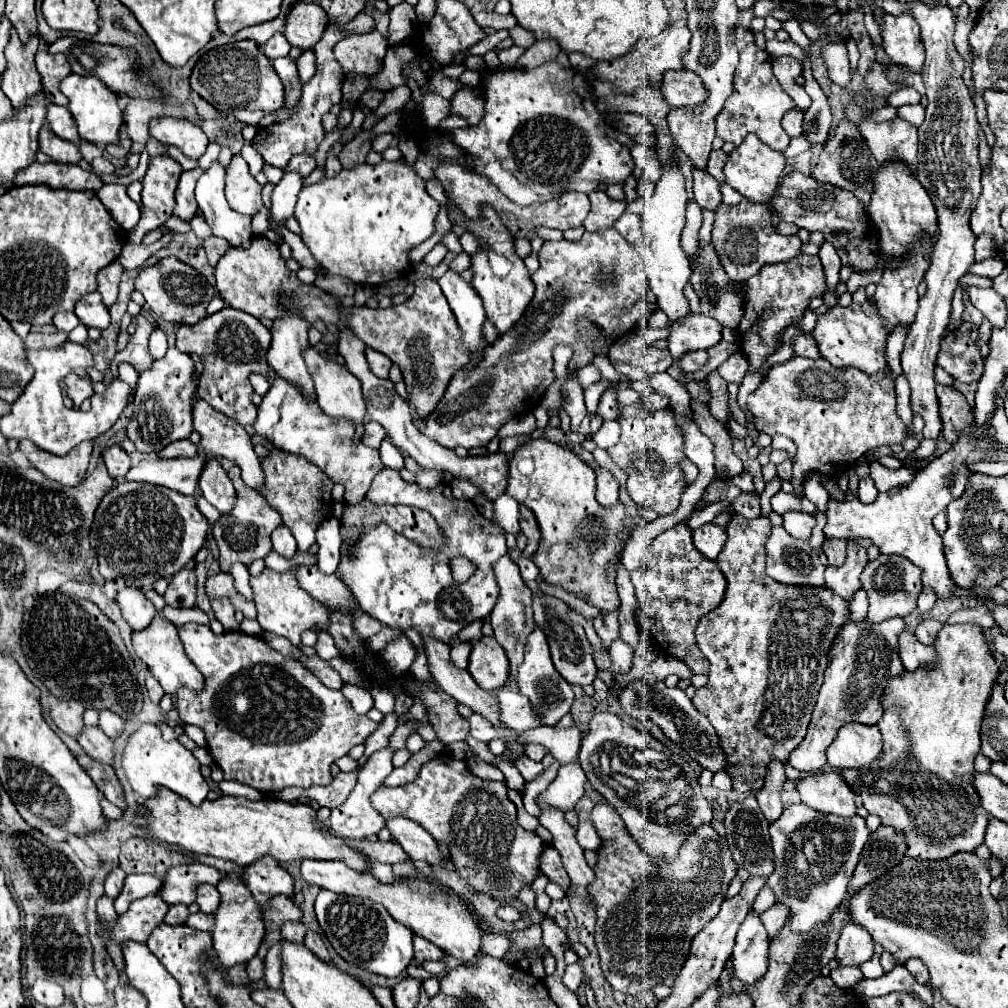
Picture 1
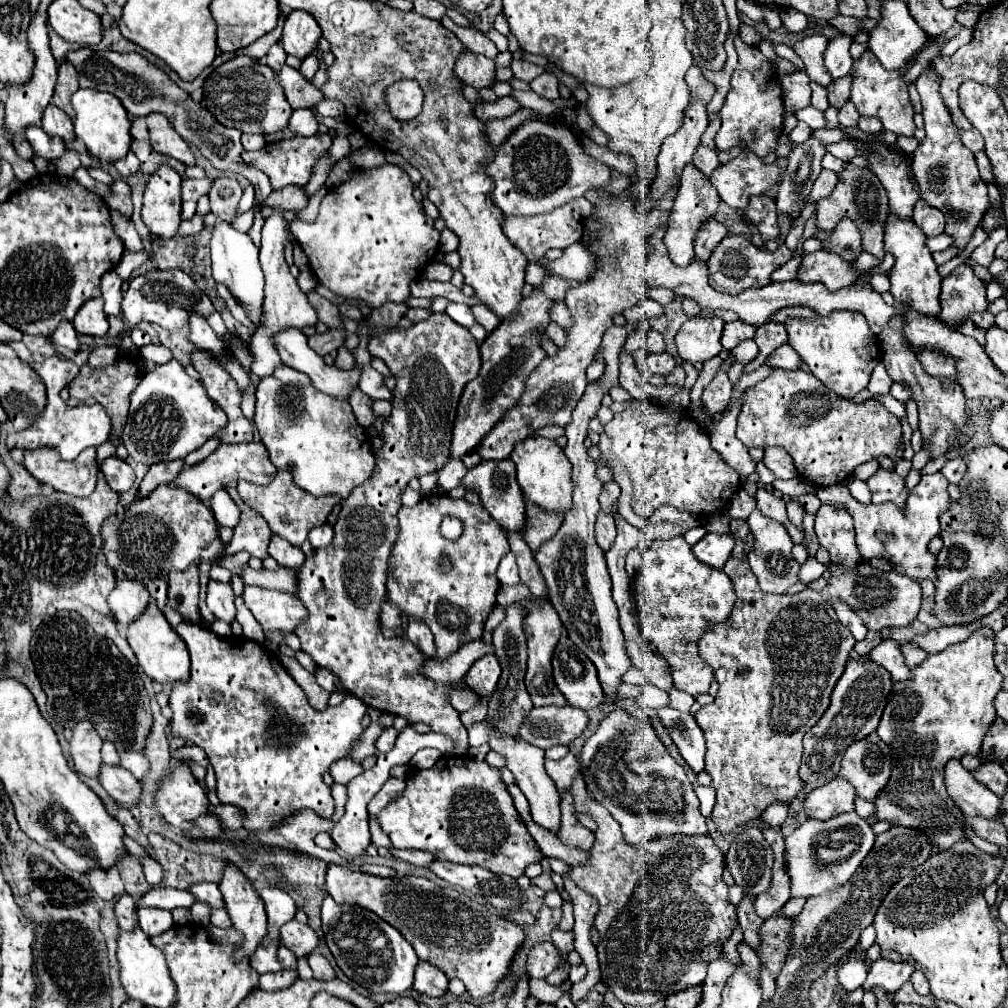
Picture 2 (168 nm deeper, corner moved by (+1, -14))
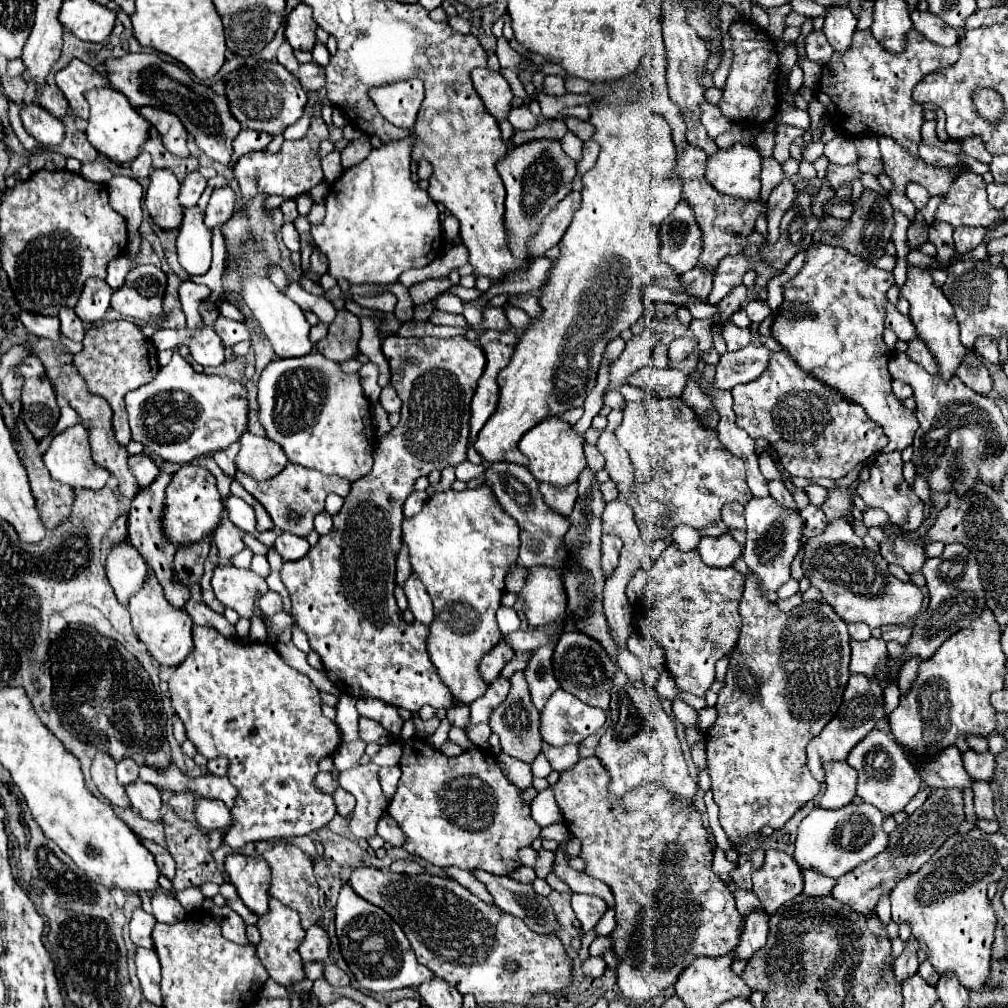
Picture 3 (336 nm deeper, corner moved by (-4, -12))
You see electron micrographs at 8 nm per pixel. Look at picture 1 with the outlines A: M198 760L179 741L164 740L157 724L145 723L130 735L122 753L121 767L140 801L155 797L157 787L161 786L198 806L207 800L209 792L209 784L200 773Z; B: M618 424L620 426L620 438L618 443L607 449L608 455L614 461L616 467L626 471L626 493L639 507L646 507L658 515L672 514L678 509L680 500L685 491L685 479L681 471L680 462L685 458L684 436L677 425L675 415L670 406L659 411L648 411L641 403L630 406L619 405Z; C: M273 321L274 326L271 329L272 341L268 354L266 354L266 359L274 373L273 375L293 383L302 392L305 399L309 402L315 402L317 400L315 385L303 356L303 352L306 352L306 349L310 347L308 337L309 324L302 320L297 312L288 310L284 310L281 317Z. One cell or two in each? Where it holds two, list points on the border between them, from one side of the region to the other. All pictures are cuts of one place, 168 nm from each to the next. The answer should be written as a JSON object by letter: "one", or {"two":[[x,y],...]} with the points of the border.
{"A":"one","B":"one","C":"one"}

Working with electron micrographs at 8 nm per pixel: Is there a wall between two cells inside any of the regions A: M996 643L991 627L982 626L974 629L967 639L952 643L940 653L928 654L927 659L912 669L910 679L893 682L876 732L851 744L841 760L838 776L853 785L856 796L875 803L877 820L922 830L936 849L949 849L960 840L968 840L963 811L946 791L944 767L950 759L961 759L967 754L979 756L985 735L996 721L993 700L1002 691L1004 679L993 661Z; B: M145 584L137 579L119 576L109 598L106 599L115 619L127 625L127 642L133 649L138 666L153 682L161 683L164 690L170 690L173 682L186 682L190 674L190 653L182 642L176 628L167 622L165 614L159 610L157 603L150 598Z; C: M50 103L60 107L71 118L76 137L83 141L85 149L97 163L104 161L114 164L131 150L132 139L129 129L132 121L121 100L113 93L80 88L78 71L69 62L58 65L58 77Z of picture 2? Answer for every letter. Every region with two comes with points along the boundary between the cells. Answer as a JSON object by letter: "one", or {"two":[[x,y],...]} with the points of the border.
{"A":{"two":[[876,731],[889,746],[892,758],[888,781],[874,801]]},"B":{"two":[[150,598],[144,609],[128,626]]},"C":{"two":[[80,88],[70,98],[71,106],[75,113],[73,120]]}}

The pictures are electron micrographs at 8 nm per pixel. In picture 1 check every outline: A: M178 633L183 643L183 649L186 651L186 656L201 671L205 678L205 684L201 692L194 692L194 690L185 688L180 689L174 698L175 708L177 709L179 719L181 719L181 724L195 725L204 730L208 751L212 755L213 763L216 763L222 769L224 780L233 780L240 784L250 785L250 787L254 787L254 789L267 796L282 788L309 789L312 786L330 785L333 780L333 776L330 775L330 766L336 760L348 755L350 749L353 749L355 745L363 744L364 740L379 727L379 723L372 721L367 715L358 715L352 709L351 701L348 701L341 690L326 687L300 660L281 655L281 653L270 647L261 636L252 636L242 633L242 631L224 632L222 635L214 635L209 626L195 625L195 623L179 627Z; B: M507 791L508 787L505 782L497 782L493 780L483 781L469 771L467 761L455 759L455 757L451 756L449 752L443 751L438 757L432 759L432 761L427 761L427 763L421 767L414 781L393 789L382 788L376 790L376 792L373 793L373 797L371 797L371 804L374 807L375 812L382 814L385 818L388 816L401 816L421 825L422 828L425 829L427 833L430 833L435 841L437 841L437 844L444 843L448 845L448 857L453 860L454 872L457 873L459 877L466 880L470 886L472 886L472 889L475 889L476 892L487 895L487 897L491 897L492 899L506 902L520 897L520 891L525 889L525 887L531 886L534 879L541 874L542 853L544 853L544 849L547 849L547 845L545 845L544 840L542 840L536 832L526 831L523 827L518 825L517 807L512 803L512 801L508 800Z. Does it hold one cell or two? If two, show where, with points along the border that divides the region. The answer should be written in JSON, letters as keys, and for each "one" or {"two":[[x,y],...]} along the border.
{"A":"one","B":"one"}

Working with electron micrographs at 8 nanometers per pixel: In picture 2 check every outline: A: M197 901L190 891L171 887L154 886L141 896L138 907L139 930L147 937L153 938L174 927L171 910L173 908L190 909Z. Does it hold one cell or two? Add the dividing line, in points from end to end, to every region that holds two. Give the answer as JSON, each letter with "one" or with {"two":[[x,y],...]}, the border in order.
{"A":{"two":[[138,908],[154,906],[170,910]]}}

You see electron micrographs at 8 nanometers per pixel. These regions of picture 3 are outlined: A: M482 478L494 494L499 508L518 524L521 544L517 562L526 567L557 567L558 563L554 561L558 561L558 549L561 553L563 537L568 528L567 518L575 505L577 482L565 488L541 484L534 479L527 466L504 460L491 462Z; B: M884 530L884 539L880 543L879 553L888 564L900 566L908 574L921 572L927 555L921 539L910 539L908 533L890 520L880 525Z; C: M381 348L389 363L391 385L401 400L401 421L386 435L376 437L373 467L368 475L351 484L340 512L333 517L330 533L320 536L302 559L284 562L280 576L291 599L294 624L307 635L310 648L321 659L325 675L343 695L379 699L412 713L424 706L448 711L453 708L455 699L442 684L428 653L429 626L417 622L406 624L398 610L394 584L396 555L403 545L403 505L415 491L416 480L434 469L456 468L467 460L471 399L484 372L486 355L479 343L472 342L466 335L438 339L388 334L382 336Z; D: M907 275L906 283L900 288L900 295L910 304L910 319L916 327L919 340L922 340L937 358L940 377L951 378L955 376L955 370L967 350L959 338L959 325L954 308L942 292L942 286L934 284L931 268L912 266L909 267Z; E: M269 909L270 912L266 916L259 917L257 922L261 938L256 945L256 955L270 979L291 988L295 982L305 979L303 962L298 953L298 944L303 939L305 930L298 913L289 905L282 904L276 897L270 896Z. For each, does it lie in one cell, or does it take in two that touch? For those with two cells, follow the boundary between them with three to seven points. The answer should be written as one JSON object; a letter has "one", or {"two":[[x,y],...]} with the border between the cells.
{"A":{"two":[[540,483],[538,485],[538,492],[542,499],[559,515],[567,517]]},"B":"one","C":"one","D":"one","E":"one"}

